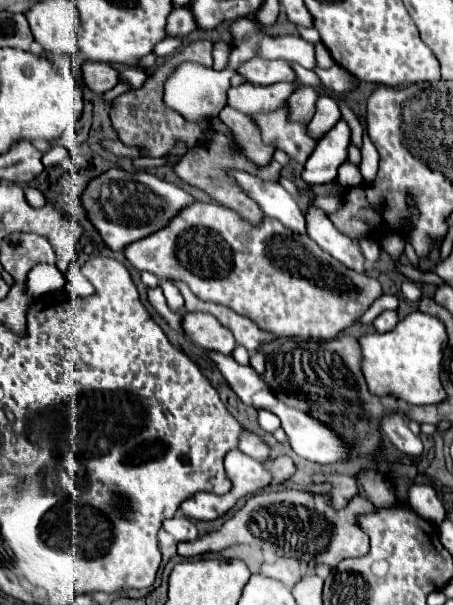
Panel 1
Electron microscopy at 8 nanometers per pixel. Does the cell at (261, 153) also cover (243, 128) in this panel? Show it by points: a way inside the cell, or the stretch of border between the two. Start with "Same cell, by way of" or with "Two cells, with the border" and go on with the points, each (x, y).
Same cell, by way of (246, 144)

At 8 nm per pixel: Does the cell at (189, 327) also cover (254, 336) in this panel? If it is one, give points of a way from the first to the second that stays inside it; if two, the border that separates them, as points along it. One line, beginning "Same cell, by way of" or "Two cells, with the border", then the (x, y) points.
Two cells, with the border (184, 312), (212, 314), (222, 326), (230, 329), (237, 345)

